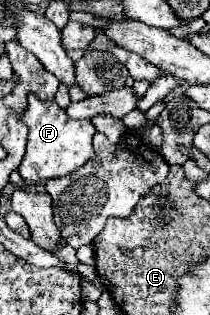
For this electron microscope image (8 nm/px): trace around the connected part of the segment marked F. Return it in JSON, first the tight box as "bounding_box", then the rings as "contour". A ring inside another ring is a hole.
{"bounding_box":[18,95,96,183],"contour":[[[28,95],[28,107],[20,113],[20,121],[28,127],[26,155],[18,167],[26,183],[42,183],[48,179],[64,177],[70,171],[76,171],[78,167],[82,167],[94,155],[92,137],[96,133],[96,127],[92,125],[92,121],[70,119],[66,111],[58,107],[54,101],[44,103],[36,99],[36,95]]]}

